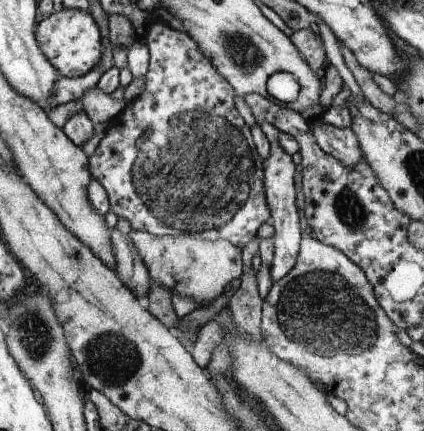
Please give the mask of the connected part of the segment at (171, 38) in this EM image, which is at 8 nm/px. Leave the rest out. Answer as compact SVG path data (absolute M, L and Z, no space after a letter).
M150 20L143 36L150 51L150 64L146 73L145 89L131 102L127 102L121 113L111 120L111 126L106 128L105 136L100 140L95 153L88 157L92 179L103 184L109 196L110 210L118 217L130 223L133 230L149 232L156 236L178 236L183 233L199 235L206 240L229 240L235 247L243 249L249 240L257 235L257 230L271 218L267 209L265 189L263 189L263 161L259 159L260 152L255 149L249 127L243 123L241 115L235 109L235 91L224 77L221 77L208 57L206 57L188 32L178 31L154 20Z

